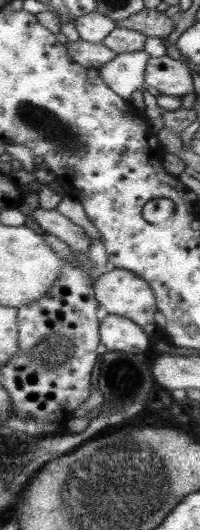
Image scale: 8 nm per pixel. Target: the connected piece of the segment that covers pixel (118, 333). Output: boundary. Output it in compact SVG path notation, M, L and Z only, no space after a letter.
M107 314L99 321L99 343L107 351L140 353L148 347L148 337L128 318Z

